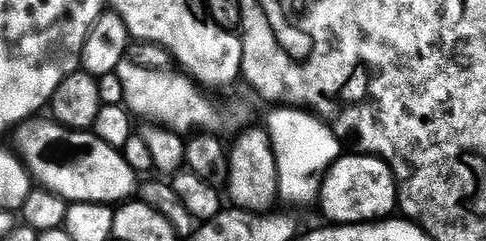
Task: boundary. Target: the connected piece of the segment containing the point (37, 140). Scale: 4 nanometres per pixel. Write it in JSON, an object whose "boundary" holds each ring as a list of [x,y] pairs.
{"boundary":[[[57,122],[49,123],[36,125],[22,140],[28,167],[31,173],[36,174],[41,187],[75,204],[117,206],[135,195],[134,187],[139,177],[119,149],[108,146],[108,142],[100,142],[93,131],[75,132]]]}

